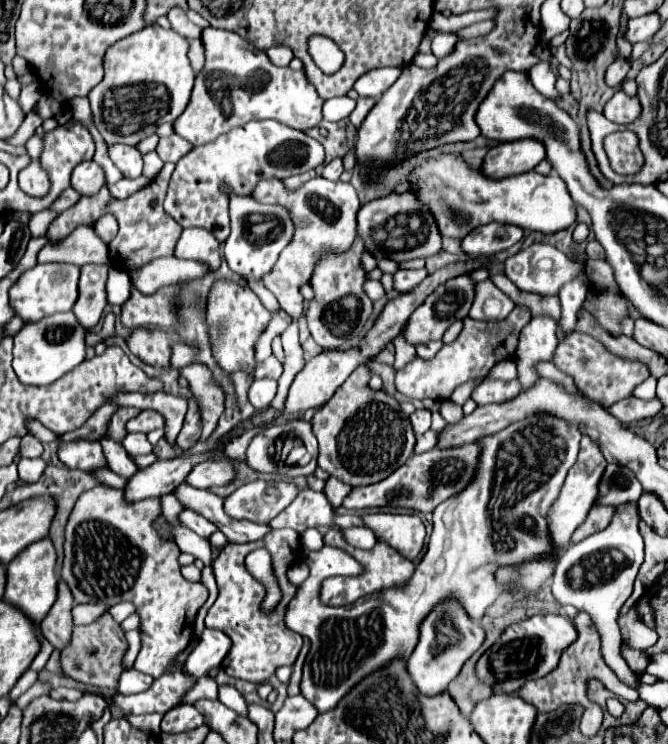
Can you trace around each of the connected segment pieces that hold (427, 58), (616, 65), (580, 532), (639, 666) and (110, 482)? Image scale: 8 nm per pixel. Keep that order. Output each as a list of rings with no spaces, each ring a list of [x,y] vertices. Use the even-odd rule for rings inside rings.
[[[416,54],[412,59],[412,64],[421,68],[433,68],[436,66],[438,59],[433,54]]]
[[[622,58],[614,60],[614,62],[608,66],[608,70],[606,70],[606,76],[604,76],[606,84],[612,86],[612,88],[614,88],[614,86],[620,86],[622,80],[626,78],[628,70],[630,70],[630,62],[626,62],[626,60],[622,60]]]
[[[596,506],[596,508],[592,508],[588,518],[576,528],[572,540],[580,542],[580,540],[588,538],[590,534],[594,534],[598,530],[604,530],[612,522],[614,514],[616,514],[616,506]]]
[[[626,642],[620,646],[620,654],[634,672],[644,672],[648,666],[648,654],[644,650],[634,650]]]
[[[96,469],[91,471],[91,474],[102,484],[110,487],[123,489],[127,483],[126,478],[118,476],[110,469]]]

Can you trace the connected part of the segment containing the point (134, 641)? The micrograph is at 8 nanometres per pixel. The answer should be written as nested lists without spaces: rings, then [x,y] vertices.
[[[130,630],[130,632],[126,632],[126,636],[128,636],[128,656],[124,656],[124,664],[132,666],[138,652],[140,652],[140,646],[142,646],[140,644],[140,630]]]

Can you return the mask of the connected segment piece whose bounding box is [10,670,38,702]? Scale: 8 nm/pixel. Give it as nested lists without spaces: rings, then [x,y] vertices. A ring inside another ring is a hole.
[[[30,670],[24,672],[24,676],[16,682],[16,686],[14,686],[12,692],[10,692],[10,702],[16,702],[16,698],[22,696],[22,694],[24,694],[24,692],[26,692],[34,682],[36,682],[36,676],[38,676],[36,672],[30,672]]]

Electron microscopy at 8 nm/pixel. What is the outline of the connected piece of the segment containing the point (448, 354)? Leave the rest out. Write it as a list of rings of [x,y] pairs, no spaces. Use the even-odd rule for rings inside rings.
[[[516,304],[516,308],[500,322],[482,322],[482,320],[472,320],[472,318],[462,318],[462,332],[458,338],[444,346],[432,360],[422,360],[416,358],[410,362],[406,368],[396,372],[396,388],[404,396],[412,400],[448,400],[450,394],[464,382],[468,380],[484,380],[490,370],[504,362],[504,360],[514,360],[516,348],[518,348],[518,336],[522,328],[530,322],[530,310],[522,304]]]

